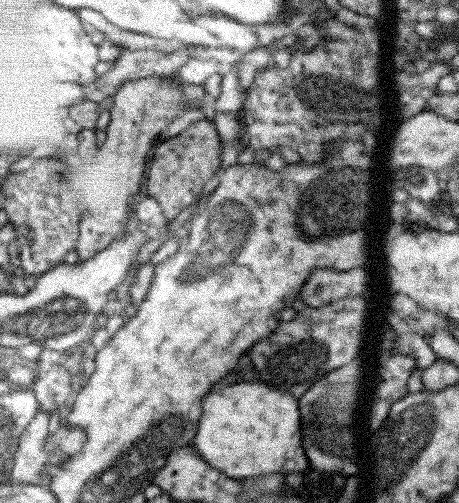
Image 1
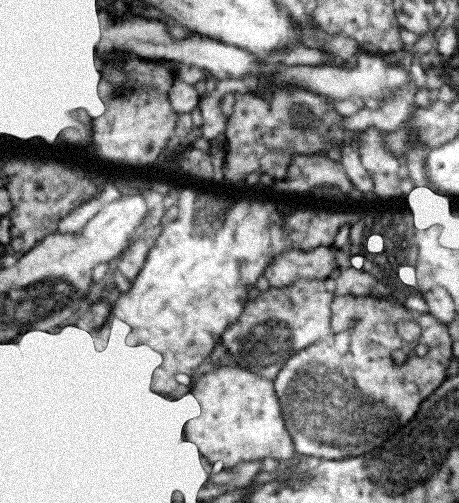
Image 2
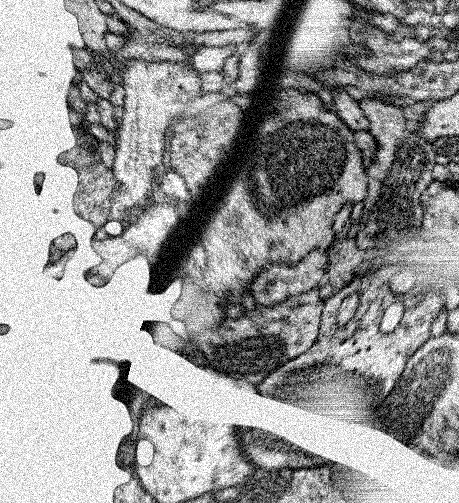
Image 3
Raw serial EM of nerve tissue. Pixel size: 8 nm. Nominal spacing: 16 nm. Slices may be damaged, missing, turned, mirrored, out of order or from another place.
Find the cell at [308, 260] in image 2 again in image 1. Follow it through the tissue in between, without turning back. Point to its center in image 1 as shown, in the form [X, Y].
[325, 286]

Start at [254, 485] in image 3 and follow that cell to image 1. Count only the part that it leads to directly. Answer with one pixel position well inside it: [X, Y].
[319, 488]

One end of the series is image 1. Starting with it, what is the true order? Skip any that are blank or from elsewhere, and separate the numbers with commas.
1, 3, 2

